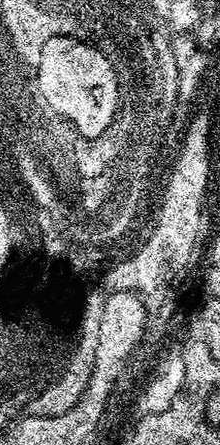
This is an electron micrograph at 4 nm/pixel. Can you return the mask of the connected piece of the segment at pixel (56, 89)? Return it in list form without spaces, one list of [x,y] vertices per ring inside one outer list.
[[[52,40],[42,48],[41,67],[38,68],[38,86],[43,97],[52,101],[61,115],[67,115],[70,123],[80,125],[84,133],[100,133],[108,125],[108,113],[112,113],[112,101],[116,101],[116,84],[112,69],[98,50],[89,48],[84,41]]]

